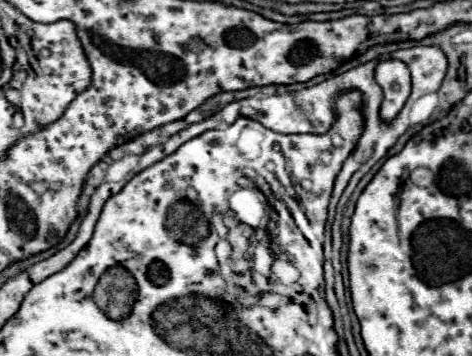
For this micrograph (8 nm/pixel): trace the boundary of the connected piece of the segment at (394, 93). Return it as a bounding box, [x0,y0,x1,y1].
[375,59,411,121]

